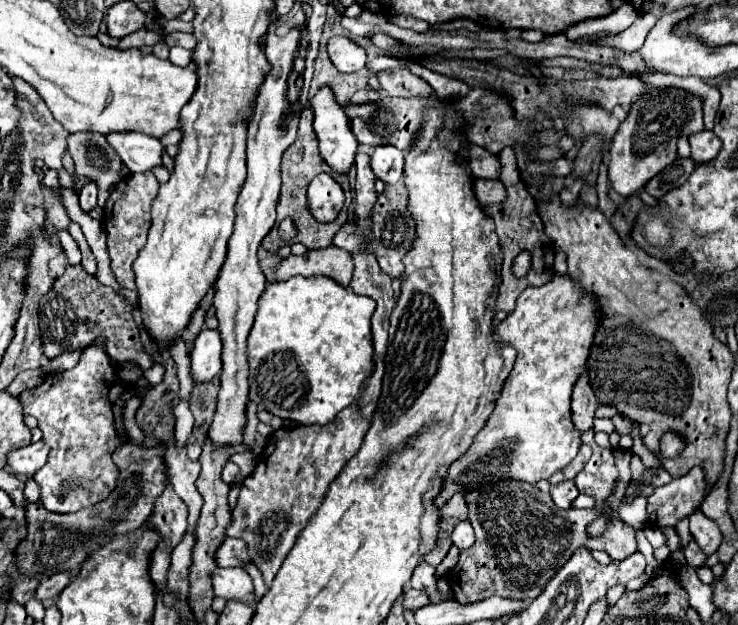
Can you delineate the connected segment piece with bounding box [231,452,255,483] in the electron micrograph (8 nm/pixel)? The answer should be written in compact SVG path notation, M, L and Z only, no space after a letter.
M241 452L241 454L233 454L233 456L231 456L231 460L233 460L233 462L235 462L237 466L239 466L239 470L241 470L234 483L243 480L245 476L249 476L249 474L253 472L253 466L255 466L255 456L253 456L251 452Z

